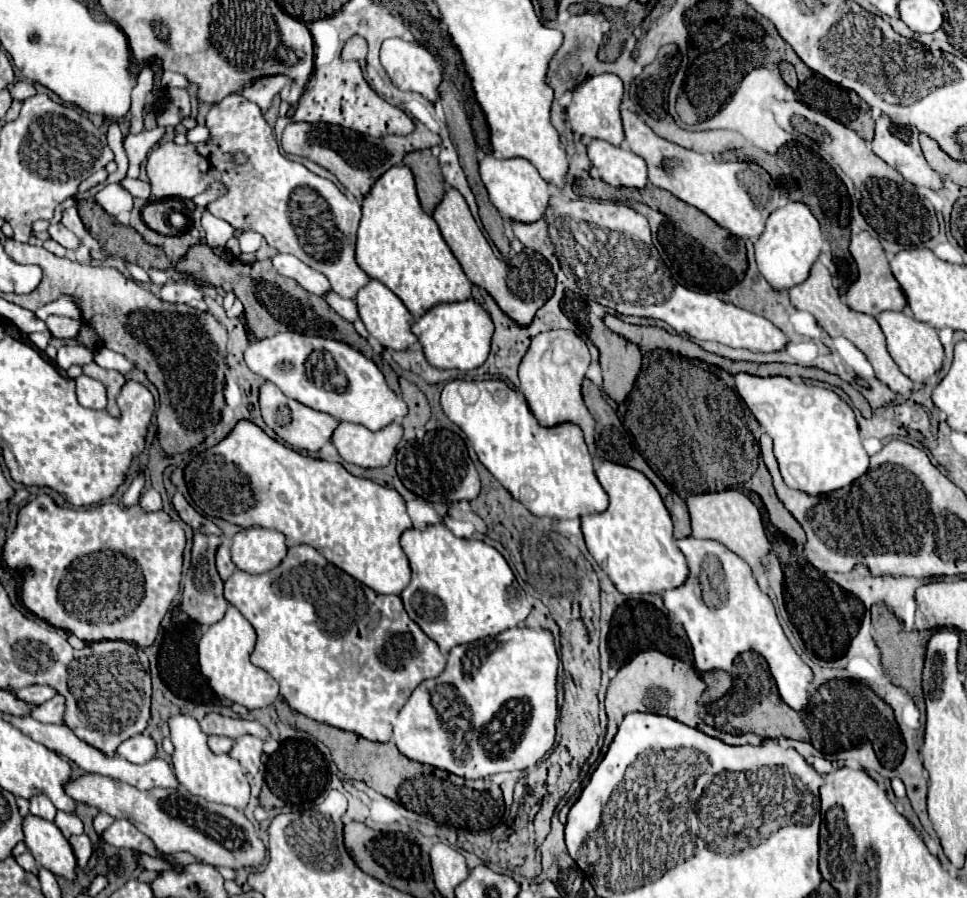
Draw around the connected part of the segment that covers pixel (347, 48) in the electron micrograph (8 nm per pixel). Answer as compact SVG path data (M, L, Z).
M351 37L345 45L343 45L343 51L341 51L343 59L365 59L367 55L367 43L365 39L361 37Z

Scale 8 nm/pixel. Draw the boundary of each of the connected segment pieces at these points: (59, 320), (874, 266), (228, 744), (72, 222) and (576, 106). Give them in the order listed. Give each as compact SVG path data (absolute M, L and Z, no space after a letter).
M49 315L47 317L47 329L55 339L73 339L77 337L79 329L81 329L81 321L79 319L71 319L71 317L57 317L57 315Z
M861 231L857 235L851 235L849 251L851 251L851 255L853 255L855 263L857 263L859 277L847 289L847 295L845 295L847 305L851 309L867 313L867 315L879 315L881 311L887 311L887 309L903 311L907 301L905 301L905 295L903 295L897 279L893 277L893 273L889 269L889 263L887 263L887 257L885 257L885 251L883 251L881 243L875 237L871 237L867 231Z
M211 735L209 741L207 741L207 745L211 747L211 751L213 751L215 755L223 755L223 753L229 753L229 751L231 751L231 747L233 747L233 739Z
M77 207L65 209L65 211L63 211L63 217L61 217L61 223L63 223L69 231L73 231L77 237L81 237L81 239L87 235L87 231L85 231L79 215L77 215Z
M601 73L587 77L583 83L579 83L573 91L573 101L565 109L567 123L573 129L573 133L591 137L591 139L605 139L611 145L623 143L623 127L619 117L619 105L623 97L623 81L613 73Z

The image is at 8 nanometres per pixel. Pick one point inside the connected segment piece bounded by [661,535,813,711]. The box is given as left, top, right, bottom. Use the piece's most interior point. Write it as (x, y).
(723, 610)

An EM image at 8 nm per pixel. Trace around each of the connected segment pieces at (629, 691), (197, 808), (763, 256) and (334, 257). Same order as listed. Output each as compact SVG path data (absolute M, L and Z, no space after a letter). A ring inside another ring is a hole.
M645 647L643 651L639 651L629 663L625 663L623 667L619 667L617 675L609 681L607 693L605 693L605 711L607 711L607 731L605 731L605 745L611 743L613 735L617 733L617 727L621 723L621 719L627 713L633 711L647 711L647 713L657 713L657 715L667 715L673 717L689 727L695 727L711 737L717 737L729 745L745 745L745 743L761 743L761 739L753 733L741 733L741 735L733 735L733 733L723 733L719 729L713 729L709 725L705 725L701 721L701 717L697 715L697 701L705 691L705 683L703 679L695 673L695 669L681 659L663 655L657 649Z
M83 775L71 781L65 787L67 795L71 795L77 803L89 803L99 811L111 815L113 819L127 819L137 825L147 837L153 839L157 849L163 853L179 853L187 851L193 857L215 865L215 867L261 867L267 849L263 841L257 837L253 823L235 807L215 805L201 797L191 795L185 789L151 789L139 791L127 783L121 783L103 775Z
M789 201L785 207L779 207L769 215L763 235L755 241L757 267L773 289L789 289L807 279L811 265L821 253L823 241L819 221L813 217L809 207L799 201Z
M229 95L221 103L215 103L207 113L205 125L211 137L203 143L161 143L157 145L147 159L147 177L151 181L151 197L153 199L167 199L167 197L181 197L191 199L209 189L213 181L219 181L227 187L227 193L221 195L215 203L209 203L209 211L231 223L237 231L257 231L263 235L269 247L277 249L279 253L291 253L309 267L321 271L331 281L333 291L339 297L353 299L361 287L369 283L367 273L355 263L355 233L361 219L361 205L355 199L343 195L329 179L323 179L311 173L305 165L283 157L277 151L277 141L273 129L263 119L259 107L249 101L239 101L241 95ZM243 153L247 157L245 163L235 163L233 155Z

